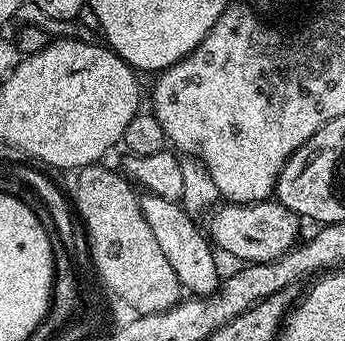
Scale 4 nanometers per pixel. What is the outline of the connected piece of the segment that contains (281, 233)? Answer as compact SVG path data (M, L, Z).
M277 199L261 200L255 204L223 203L209 213L210 228L208 236L215 249L227 252L230 256L246 264L272 262L280 258L288 249L293 248L298 236L300 218L288 206L278 203Z

